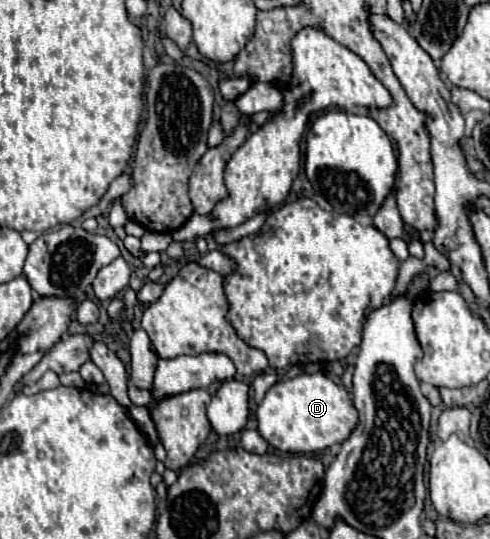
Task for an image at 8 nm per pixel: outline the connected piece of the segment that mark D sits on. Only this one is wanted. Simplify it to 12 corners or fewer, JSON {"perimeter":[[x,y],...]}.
{"perimeter":[[341,377],[273,385],[259,433],[279,451],[343,443],[359,419]]}

